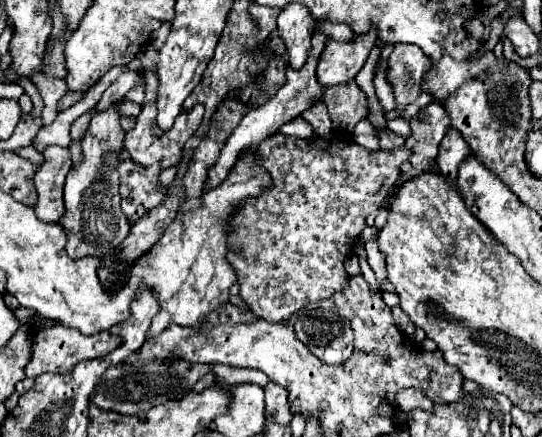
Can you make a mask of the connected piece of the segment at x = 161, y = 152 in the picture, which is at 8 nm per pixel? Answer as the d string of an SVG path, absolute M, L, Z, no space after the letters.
M155 102L147 104L143 108L143 112L139 114L137 118L137 124L131 132L125 134L125 150L129 154L129 158L139 164L139 166L151 166L151 164L159 164L161 170L169 168L169 166L175 166L179 160L181 160L181 154L183 154L183 144L195 134L195 130L199 128L201 120L203 120L203 114L205 114L205 108L201 104L197 104L193 110L189 110L187 114L181 112L177 118L175 118L175 124L171 130L163 132L161 136L155 136L153 134L153 124L155 124L155 116L157 116L157 106Z

